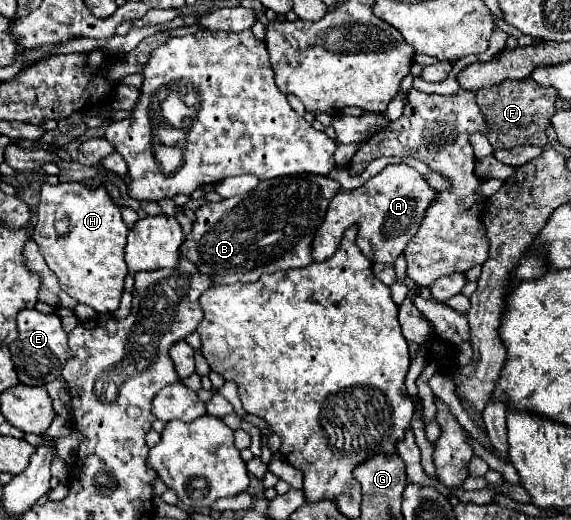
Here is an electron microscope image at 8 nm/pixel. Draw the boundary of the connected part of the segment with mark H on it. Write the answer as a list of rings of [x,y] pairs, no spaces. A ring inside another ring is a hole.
[[[40,183],[40,205],[38,223],[34,227],[34,241],[40,253],[56,273],[60,287],[78,303],[92,307],[98,313],[112,313],[118,309],[124,279],[130,273],[124,261],[128,225],[122,221],[120,205],[114,203],[112,195],[104,185],[88,187],[84,183]],[[68,219],[70,229],[66,235],[58,235],[54,221]]]

